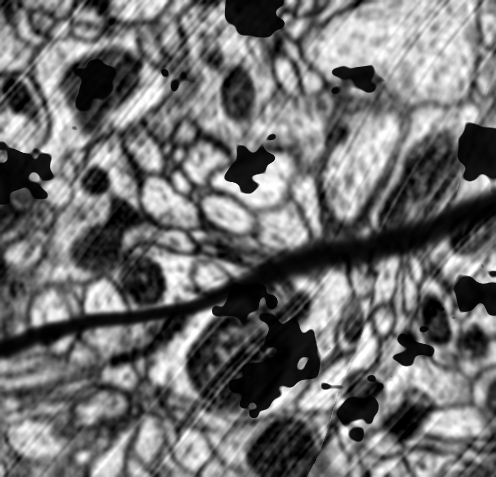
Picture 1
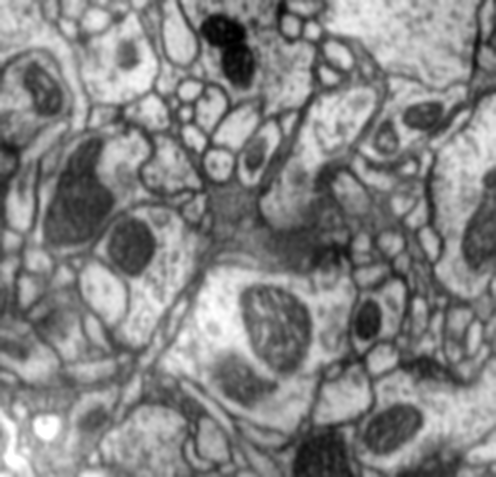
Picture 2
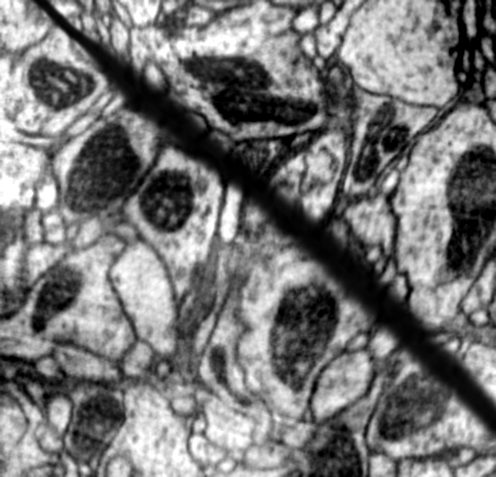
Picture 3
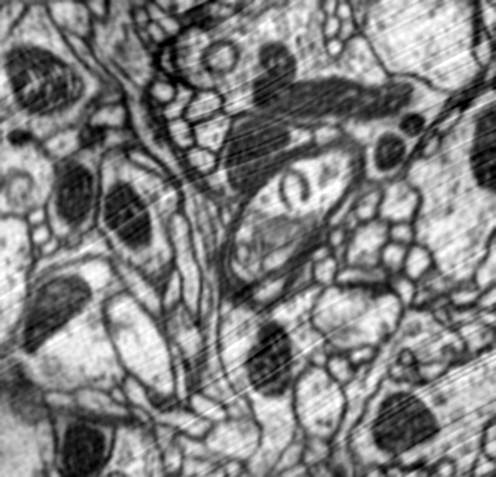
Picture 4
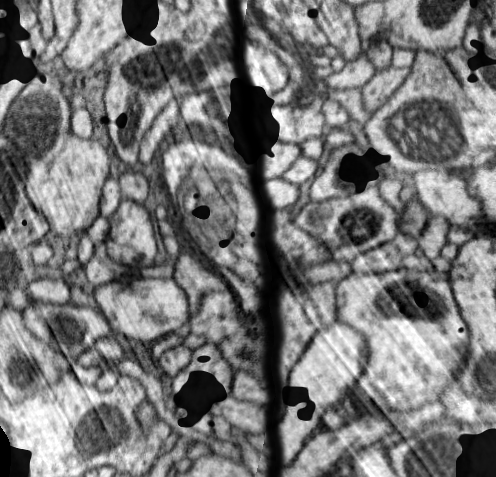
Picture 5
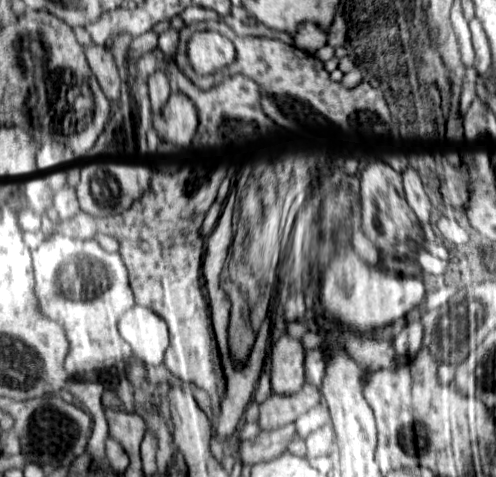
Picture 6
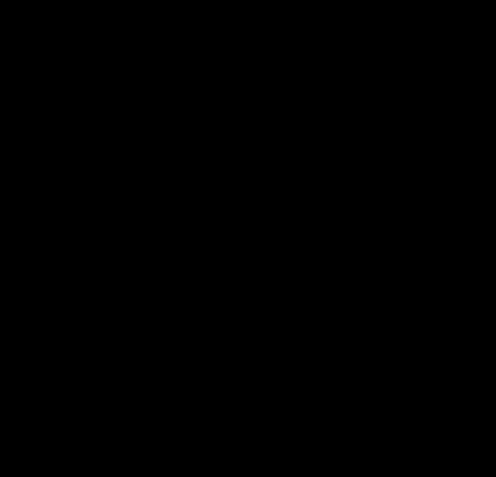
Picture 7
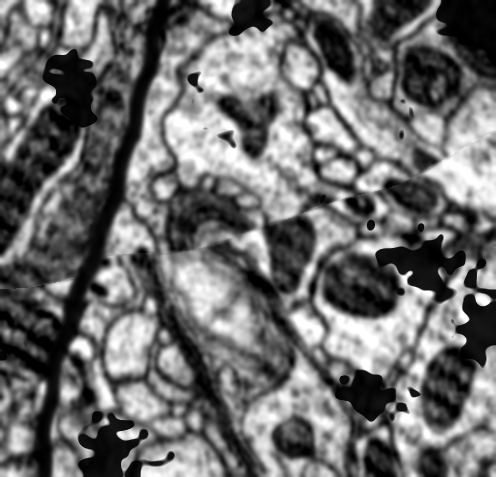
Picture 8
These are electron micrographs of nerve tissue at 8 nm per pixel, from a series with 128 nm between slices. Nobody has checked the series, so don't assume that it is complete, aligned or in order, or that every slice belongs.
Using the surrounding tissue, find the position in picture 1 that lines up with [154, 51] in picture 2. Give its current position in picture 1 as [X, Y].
[150, 72]

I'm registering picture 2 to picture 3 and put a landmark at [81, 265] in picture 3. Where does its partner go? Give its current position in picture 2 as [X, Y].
[60, 292]

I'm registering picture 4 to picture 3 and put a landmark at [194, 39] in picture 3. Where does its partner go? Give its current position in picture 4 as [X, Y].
[233, 21]

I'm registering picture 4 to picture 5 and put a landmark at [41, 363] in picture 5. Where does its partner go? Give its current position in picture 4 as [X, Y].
[463, 364]

